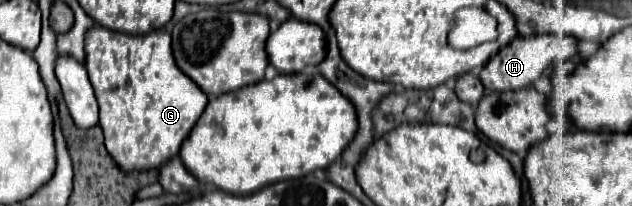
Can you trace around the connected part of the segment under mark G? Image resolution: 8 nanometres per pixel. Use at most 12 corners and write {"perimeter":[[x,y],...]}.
{"perimeter":[[170,34],[84,40],[104,142],[122,170],[178,154],[206,94]]}

